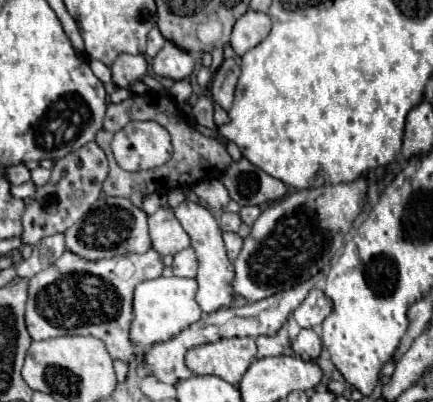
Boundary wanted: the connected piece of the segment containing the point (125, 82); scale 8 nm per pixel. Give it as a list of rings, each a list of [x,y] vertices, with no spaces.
[[[122,53],[110,65],[110,71],[112,71],[112,83],[116,87],[130,89],[142,75],[146,75],[146,59],[144,55]]]

